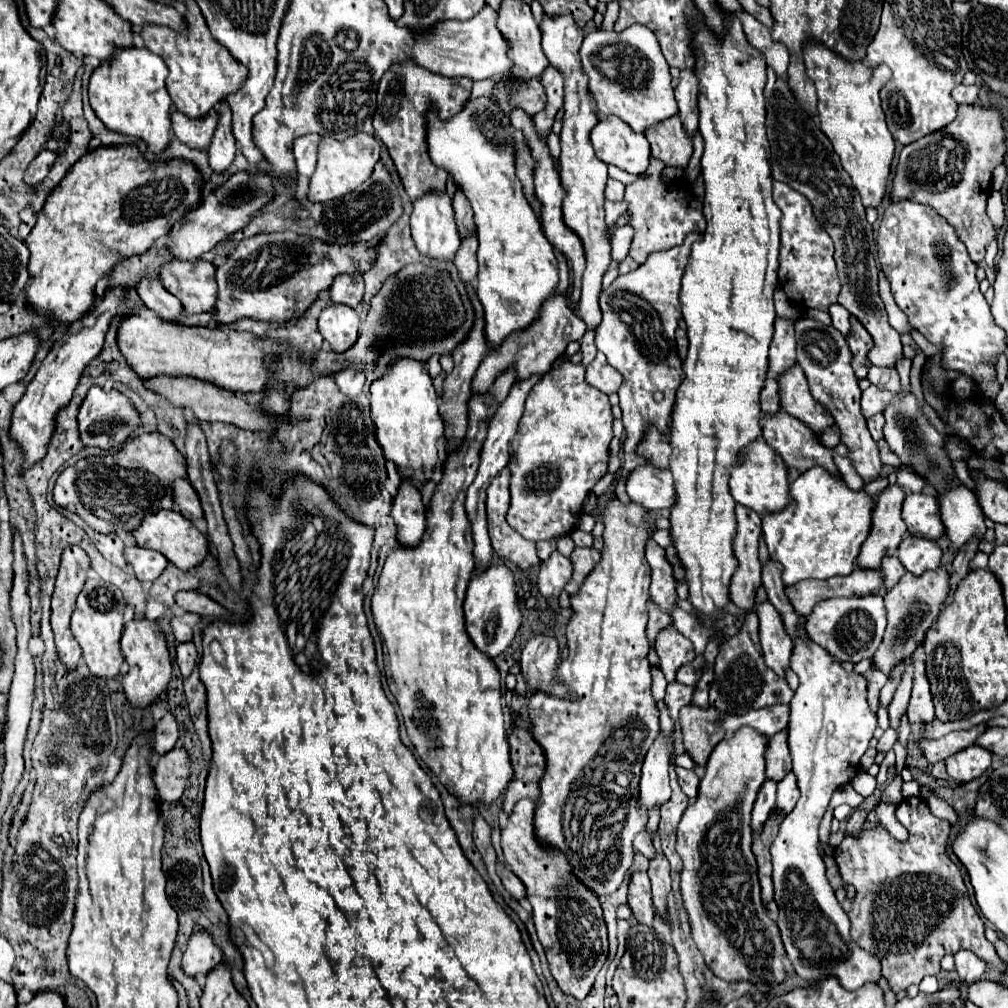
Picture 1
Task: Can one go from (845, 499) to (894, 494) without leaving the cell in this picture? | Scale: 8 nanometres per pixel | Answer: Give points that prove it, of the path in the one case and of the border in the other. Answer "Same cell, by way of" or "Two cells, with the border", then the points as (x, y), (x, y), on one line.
Two cells, with the border (857, 560), (862, 544), (864, 543), (864, 540), (866, 540), (866, 538), (868, 537), (868, 534), (871, 530), (871, 513), (873, 510), (875, 499)

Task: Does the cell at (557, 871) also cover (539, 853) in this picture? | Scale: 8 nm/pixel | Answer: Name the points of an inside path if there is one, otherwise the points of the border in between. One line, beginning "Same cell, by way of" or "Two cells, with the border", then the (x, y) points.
Same cell, by way of (552, 864)

